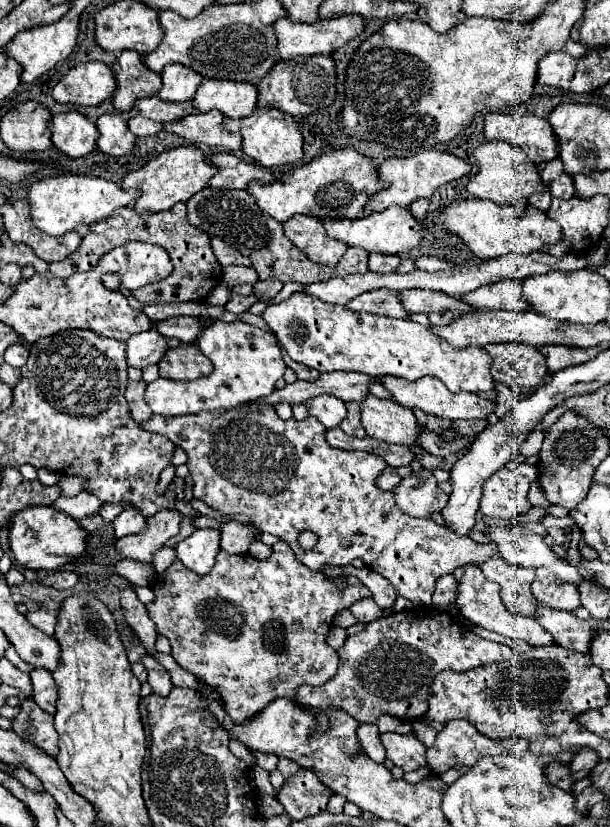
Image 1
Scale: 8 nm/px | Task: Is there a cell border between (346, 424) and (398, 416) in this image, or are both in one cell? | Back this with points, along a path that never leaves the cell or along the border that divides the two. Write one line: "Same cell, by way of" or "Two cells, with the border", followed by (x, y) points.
Two cells, with the border (358, 402), (358, 404), (360, 405), (360, 414), (362, 415), (362, 424), (365, 428), (365, 431), (367, 432), (367, 436)

